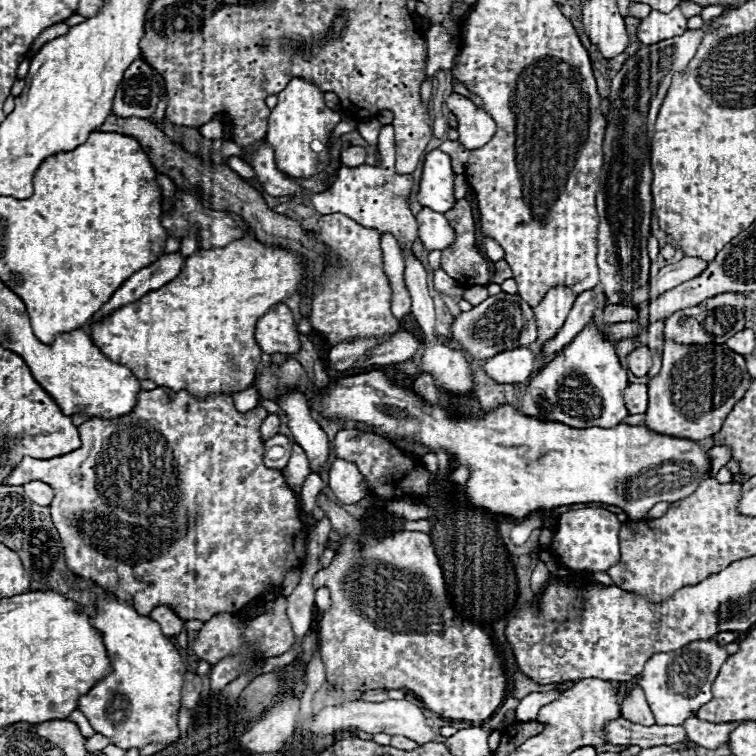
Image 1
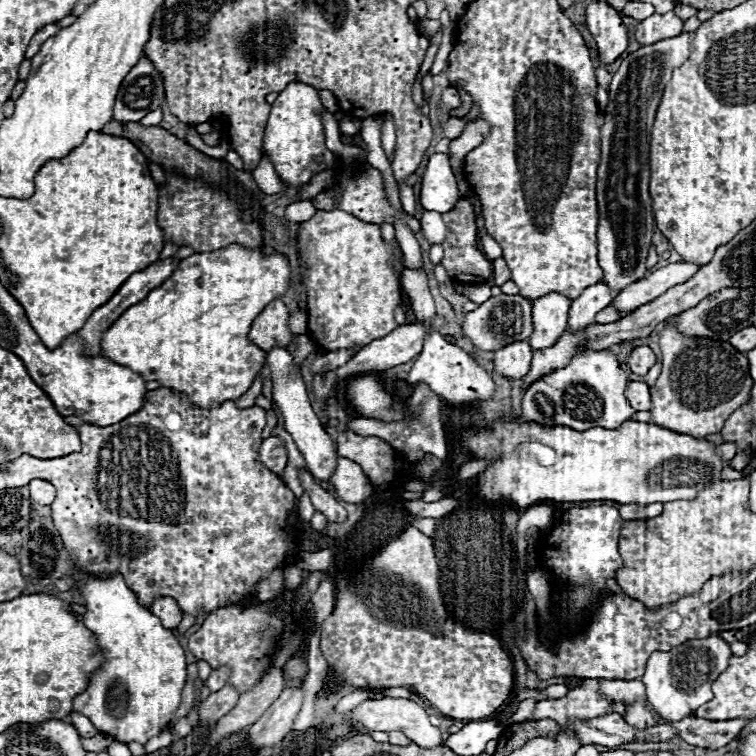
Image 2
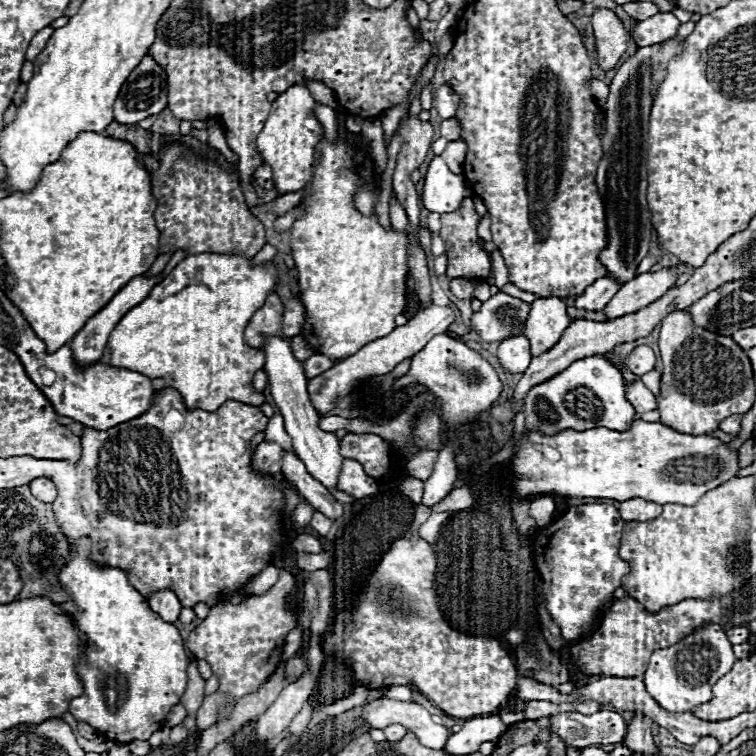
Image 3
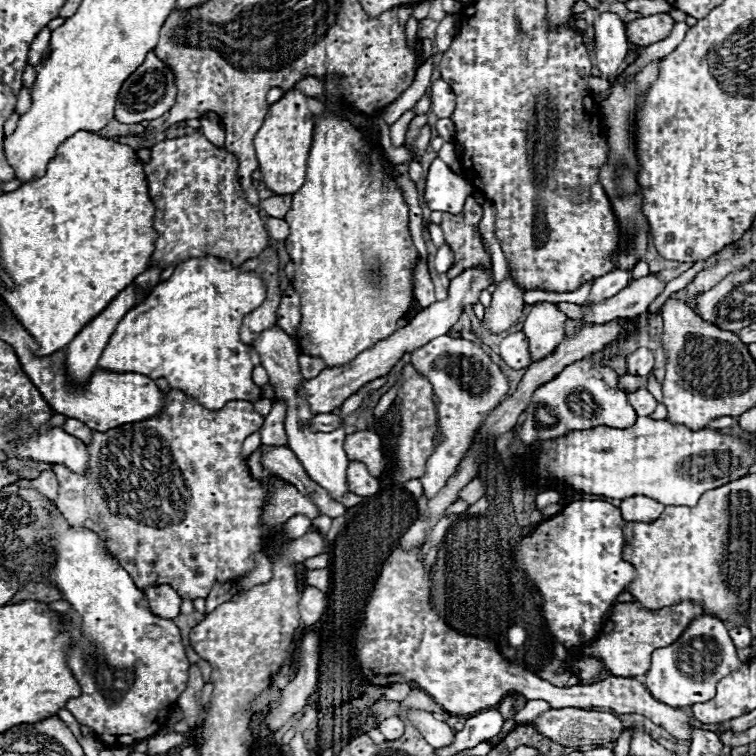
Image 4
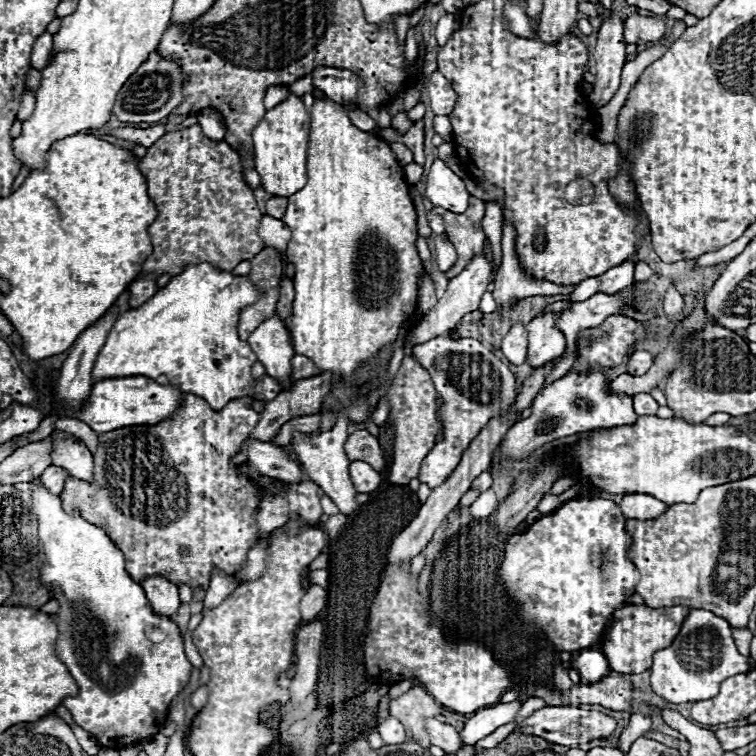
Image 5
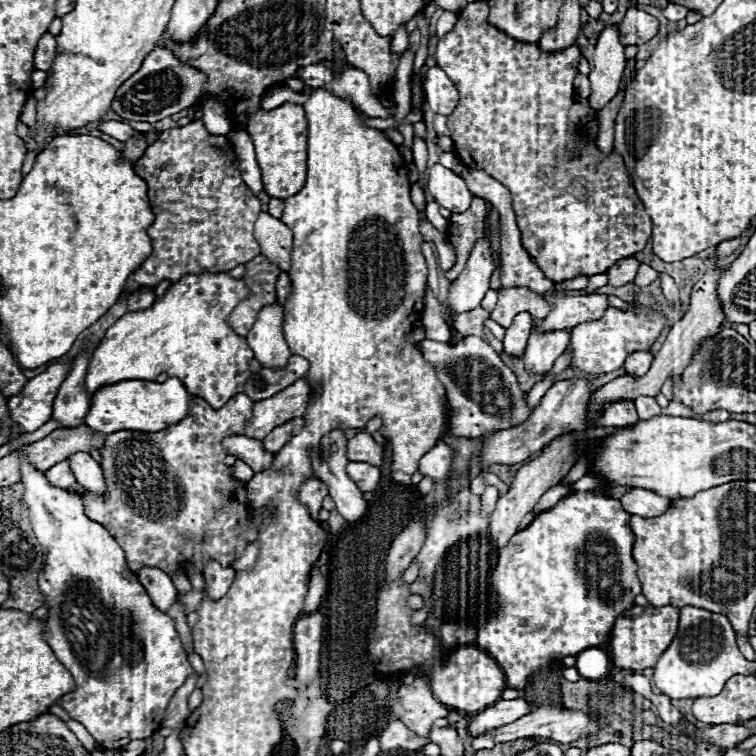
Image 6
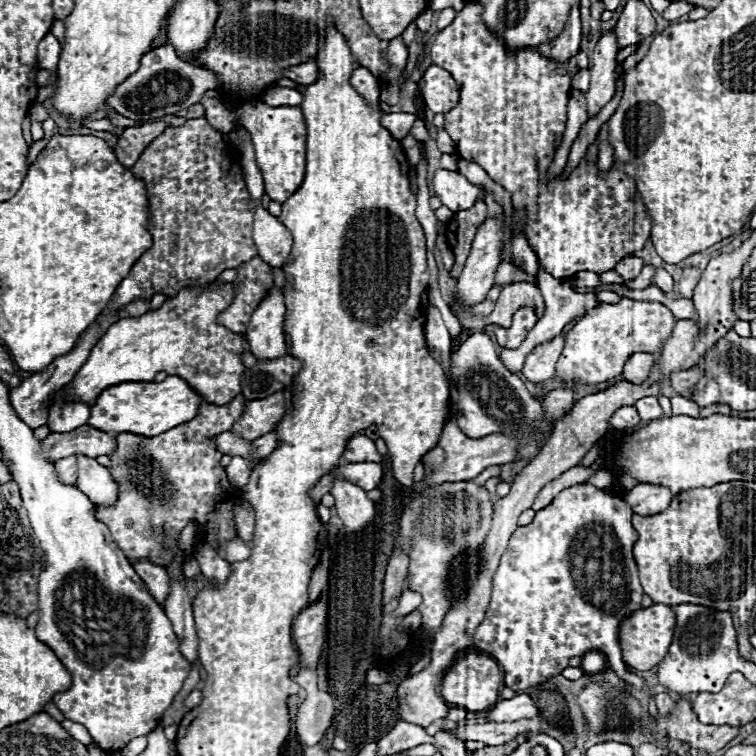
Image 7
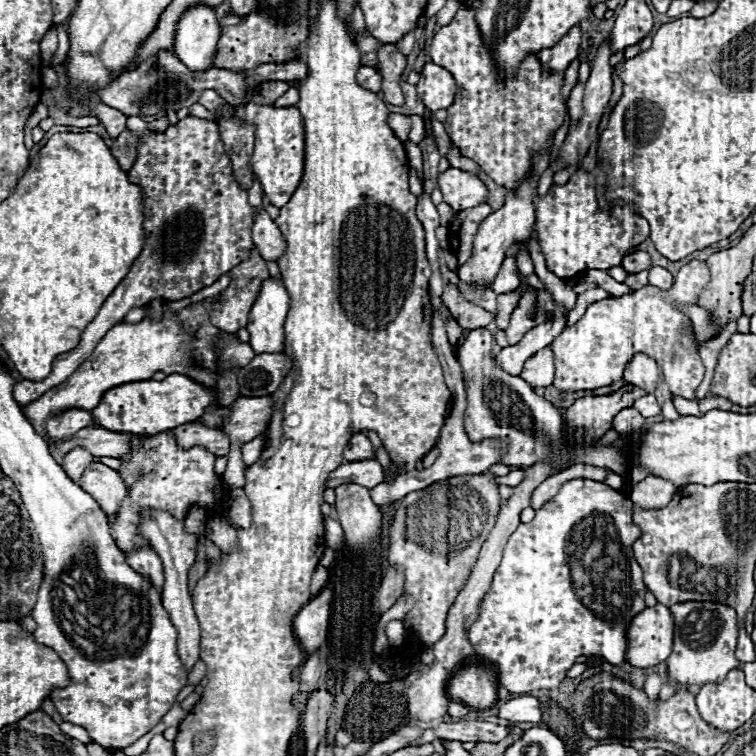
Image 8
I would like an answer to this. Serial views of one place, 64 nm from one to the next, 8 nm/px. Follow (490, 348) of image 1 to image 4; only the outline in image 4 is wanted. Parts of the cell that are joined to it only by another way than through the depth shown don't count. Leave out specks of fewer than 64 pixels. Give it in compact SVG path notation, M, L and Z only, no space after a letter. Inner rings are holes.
M510 274L502 284L496 284L496 292L492 294L492 304L484 314L484 322L494 334L510 328L518 328L522 318L522 306L524 306L522 296L526 292L528 290L518 286Z

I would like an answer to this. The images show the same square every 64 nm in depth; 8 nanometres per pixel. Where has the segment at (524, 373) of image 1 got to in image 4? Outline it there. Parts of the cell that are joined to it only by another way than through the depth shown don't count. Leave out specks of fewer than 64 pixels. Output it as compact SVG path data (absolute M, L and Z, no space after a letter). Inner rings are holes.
M522 330L512 332L512 334L508 334L502 340L502 344L500 344L500 356L514 370L532 364L530 362L530 352L528 352L528 340L526 340Z

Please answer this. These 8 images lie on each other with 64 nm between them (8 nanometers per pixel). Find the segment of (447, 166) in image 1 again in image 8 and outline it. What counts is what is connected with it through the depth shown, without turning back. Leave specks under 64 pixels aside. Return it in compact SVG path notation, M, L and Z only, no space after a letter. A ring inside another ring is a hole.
M448 168L438 176L438 186L444 194L444 202L450 204L456 212L470 210L488 202L486 184L460 168Z

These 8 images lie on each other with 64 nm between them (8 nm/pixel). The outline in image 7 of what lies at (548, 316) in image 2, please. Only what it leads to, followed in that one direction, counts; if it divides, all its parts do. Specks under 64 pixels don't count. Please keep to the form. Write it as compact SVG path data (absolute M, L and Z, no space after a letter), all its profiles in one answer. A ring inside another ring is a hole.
M573 320L567 324L565 329L558 335L558 338L538 346L538 350L532 350L526 356L526 362L524 362L524 368L522 368L522 374L526 376L526 380L542 384L542 382L548 382L554 376L554 366L558 362L562 346L564 346L562 338L564 338L566 332L572 329L576 322L577 320Z

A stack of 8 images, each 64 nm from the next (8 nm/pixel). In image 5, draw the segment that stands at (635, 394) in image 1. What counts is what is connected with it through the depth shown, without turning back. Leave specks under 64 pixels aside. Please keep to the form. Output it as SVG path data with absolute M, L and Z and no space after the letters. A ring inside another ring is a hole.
M636 394L636 396L632 396L632 400L634 400L634 410L638 416L658 412L658 402L650 394Z

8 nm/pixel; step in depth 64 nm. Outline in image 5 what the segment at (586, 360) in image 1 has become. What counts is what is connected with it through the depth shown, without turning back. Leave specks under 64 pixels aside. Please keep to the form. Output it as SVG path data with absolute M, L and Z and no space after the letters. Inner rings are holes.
M588 372L588 374L566 374L560 380L548 384L532 402L532 414L522 422L516 422L504 436L498 448L498 454L506 460L524 460L534 450L544 446L546 442L576 434L590 432L598 428L614 428L614 426L630 426L636 422L636 412L632 408L632 398L626 394L608 392L608 380L604 372Z

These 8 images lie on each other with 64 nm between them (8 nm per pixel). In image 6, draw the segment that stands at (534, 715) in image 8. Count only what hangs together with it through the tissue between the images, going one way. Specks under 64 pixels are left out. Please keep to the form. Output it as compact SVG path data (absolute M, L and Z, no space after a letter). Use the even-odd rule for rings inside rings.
M514 698L514 700L498 700L494 706L488 706L484 712L476 714L468 726L470 734L480 734L488 728L502 726L506 722L514 722L526 714L530 714L532 708L524 698Z

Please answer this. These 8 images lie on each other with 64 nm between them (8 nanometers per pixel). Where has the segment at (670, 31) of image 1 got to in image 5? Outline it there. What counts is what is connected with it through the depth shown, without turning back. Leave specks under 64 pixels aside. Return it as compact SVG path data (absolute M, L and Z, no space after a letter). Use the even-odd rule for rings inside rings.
M630 14L624 20L624 42L626 44L646 44L658 40L666 30L666 22L652 16Z

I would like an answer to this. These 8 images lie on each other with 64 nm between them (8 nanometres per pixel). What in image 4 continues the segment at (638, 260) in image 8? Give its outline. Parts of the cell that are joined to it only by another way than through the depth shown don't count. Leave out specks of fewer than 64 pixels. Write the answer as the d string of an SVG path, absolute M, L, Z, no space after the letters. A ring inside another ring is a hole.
M618 268L604 274L602 278L596 278L592 292L588 296L588 302L598 302L600 298L610 298L610 296L618 294L618 290L628 286L630 280L632 280L630 270L618 270Z

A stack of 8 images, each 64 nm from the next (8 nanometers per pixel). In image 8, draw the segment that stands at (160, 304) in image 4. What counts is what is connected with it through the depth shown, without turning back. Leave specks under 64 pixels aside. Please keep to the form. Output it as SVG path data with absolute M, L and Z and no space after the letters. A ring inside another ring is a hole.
M208 298L204 302L186 306L180 310L180 314L164 312L164 318L160 322L152 322L150 318L144 318L140 324L126 324L120 322L118 326L112 326L106 336L98 342L94 352L80 364L80 368L66 378L62 384L54 386L46 394L42 394L38 400L24 406L26 418L32 422L32 426L38 430L40 436L46 438L46 422L48 418L62 414L72 408L92 410L100 404L102 396L124 382L138 382L138 380L150 380L158 370L164 374L186 374L194 378L196 382L202 382L206 386L212 386L218 390L218 402L222 406L230 406L240 394L236 384L236 370L222 372L216 364L214 356L214 344L212 338L222 334L222 330L210 326L208 312L210 302L214 298Z

